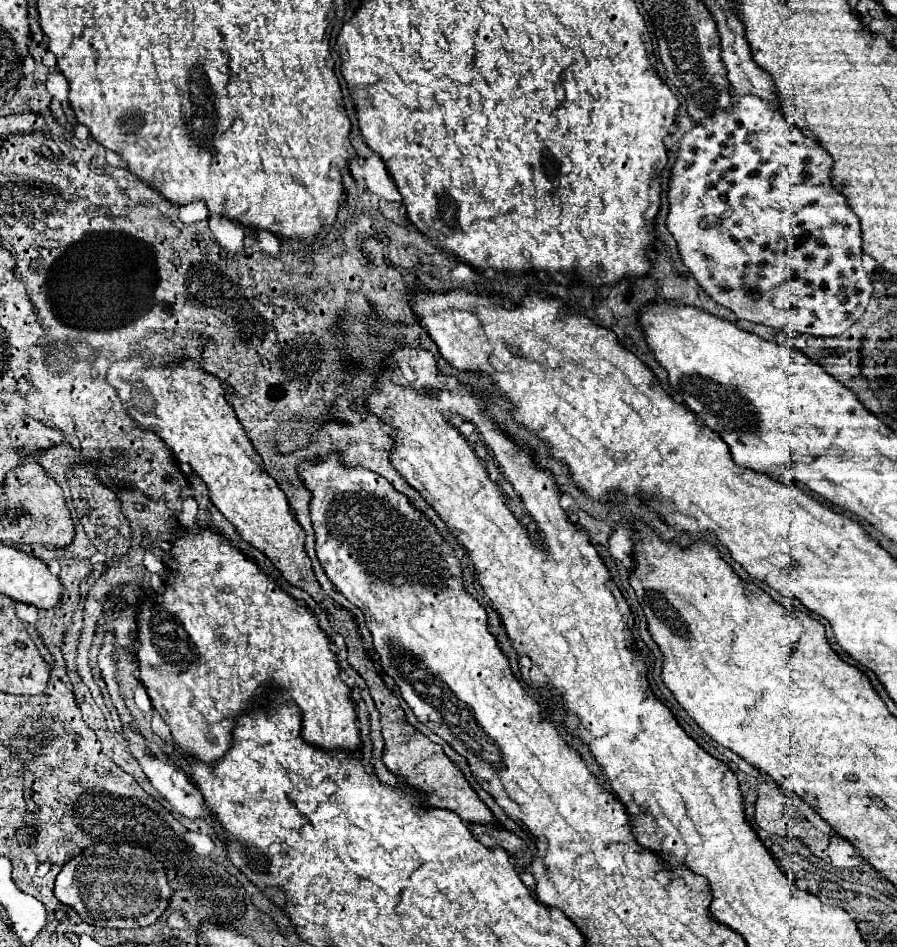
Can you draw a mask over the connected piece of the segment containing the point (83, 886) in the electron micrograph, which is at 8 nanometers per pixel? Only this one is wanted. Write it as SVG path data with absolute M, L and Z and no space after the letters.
M98 844L70 858L56 878L54 896L72 906L88 924L102 928L138 928L154 924L172 896L162 864L144 848Z

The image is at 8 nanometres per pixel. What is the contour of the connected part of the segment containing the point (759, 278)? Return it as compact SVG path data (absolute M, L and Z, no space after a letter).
M732 96L732 100L734 100L734 106L732 106L728 112L716 112L712 118L706 118L706 120L702 120L702 124L696 124L696 126L682 138L680 148L678 148L676 164L672 166L672 182L670 182L670 190L668 190L670 212L668 212L666 224L668 224L670 234L672 234L674 240L678 242L678 250L680 250L682 262L684 262L684 266L694 274L696 282L712 296L712 300L716 300L718 304L730 308L738 318L744 318L744 320L750 320L750 322L758 322L758 324L766 324L766 326L781 330L789 336L791 334L840 336L844 330L848 330L848 328L850 328L856 320L860 320L860 316L864 314L864 310L866 310L866 306L868 306L868 300L870 300L870 296L872 296L872 282L870 282L868 274L866 274L864 268L862 268L862 238L860 238L860 222L858 222L858 216L852 214L852 210L846 206L846 198L844 198L840 192L836 192L836 190L832 188L832 184L830 184L830 174L828 174L828 170L830 170L830 166L832 166L832 158L830 158L830 154L828 154L826 150L822 150L822 146L820 146L816 140L806 138L782 112L770 110L770 106L768 106L764 100L760 100L758 96L744 96L742 100L736 100L736 98Z

